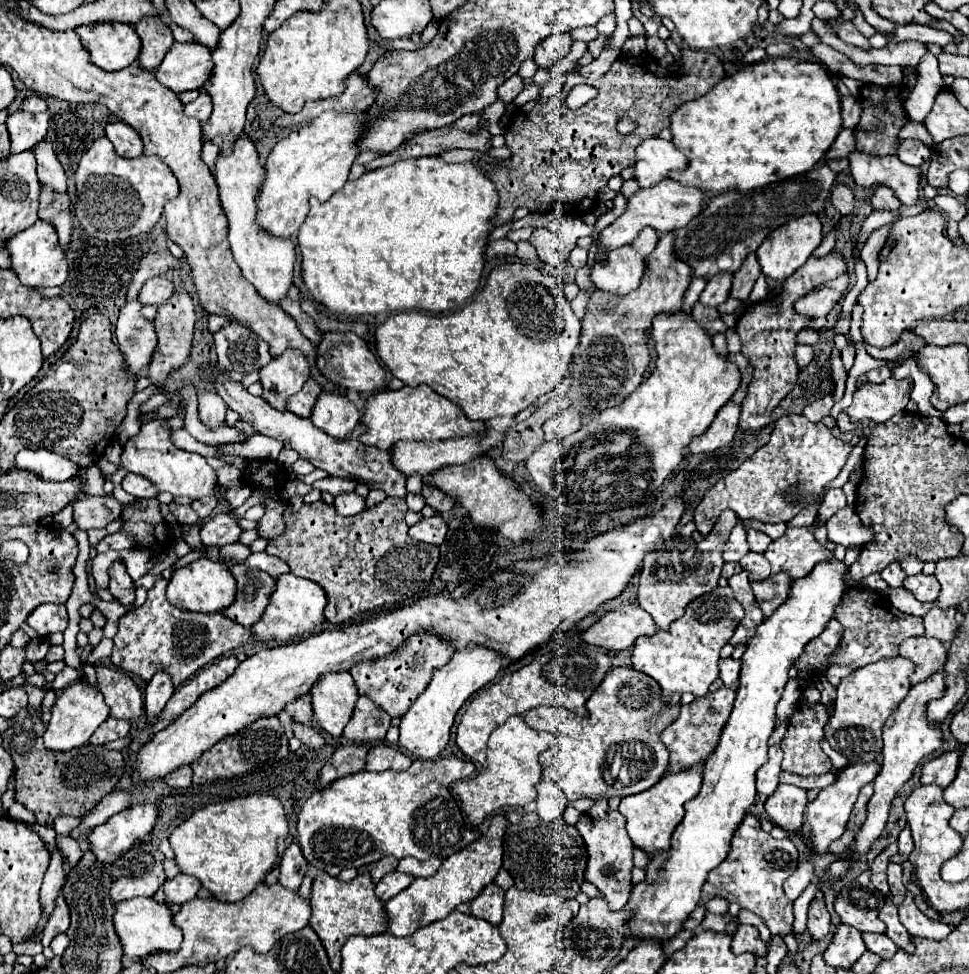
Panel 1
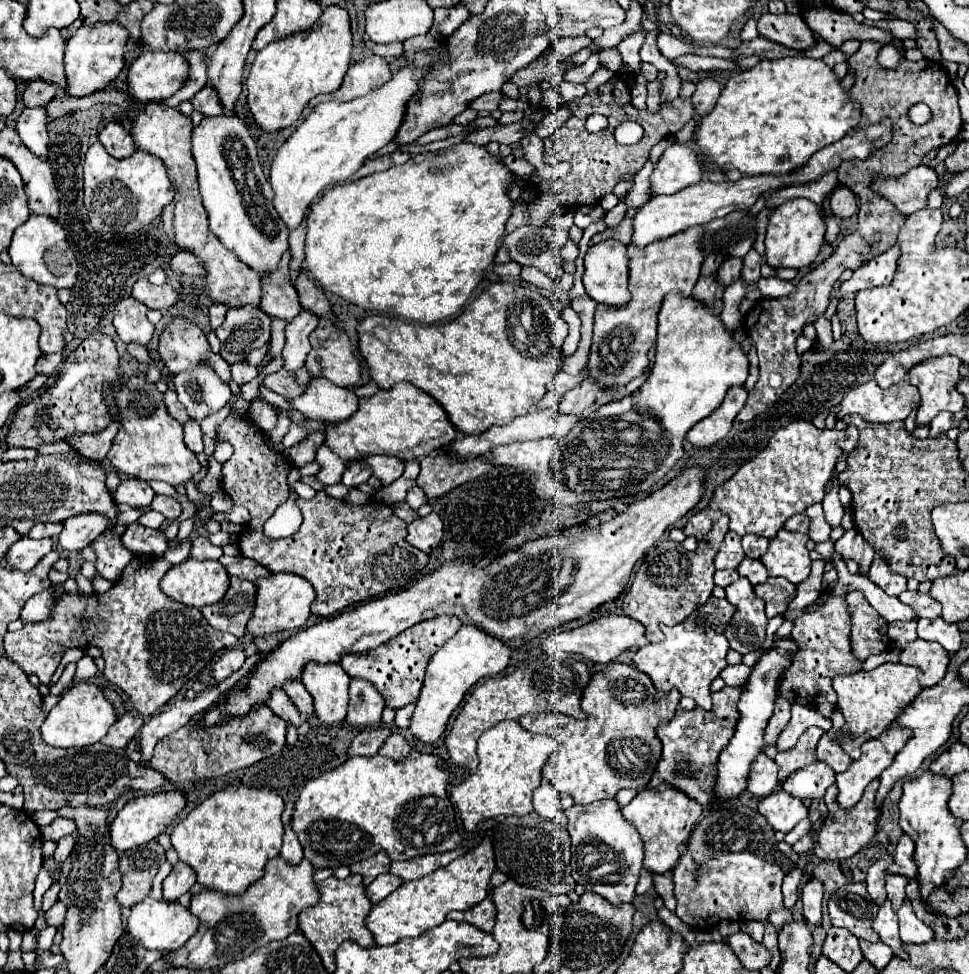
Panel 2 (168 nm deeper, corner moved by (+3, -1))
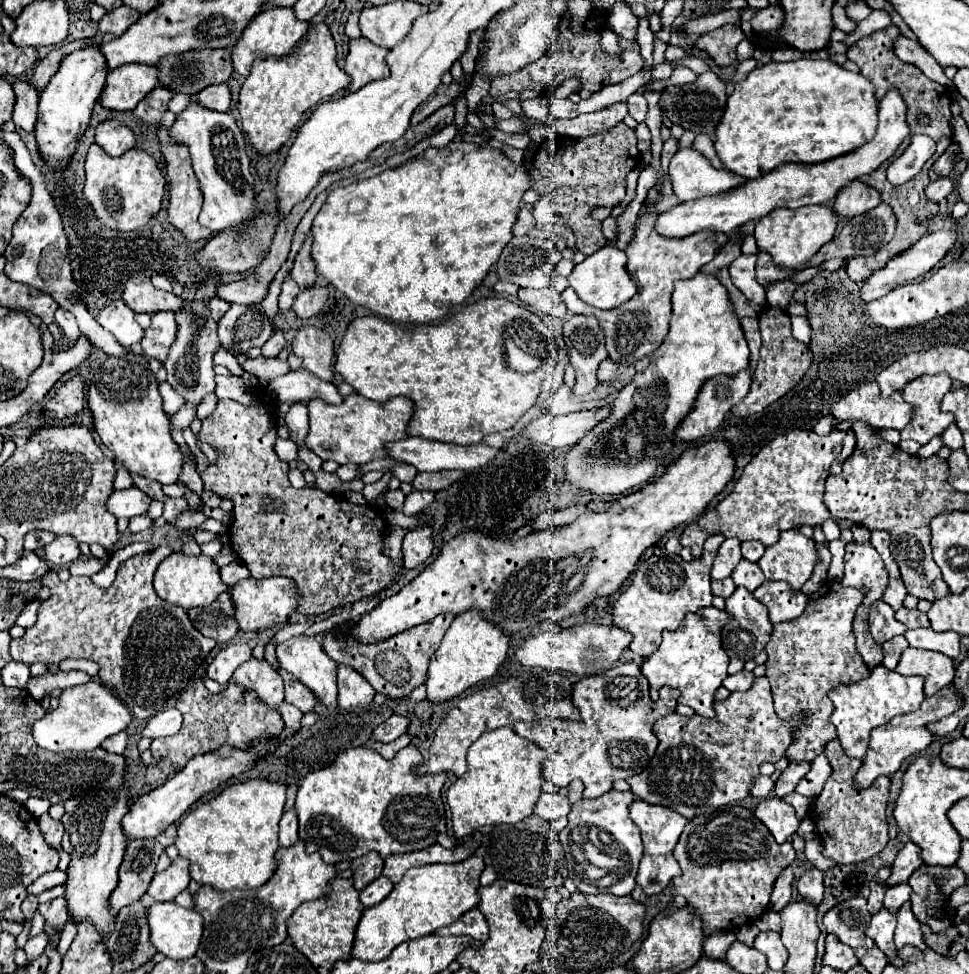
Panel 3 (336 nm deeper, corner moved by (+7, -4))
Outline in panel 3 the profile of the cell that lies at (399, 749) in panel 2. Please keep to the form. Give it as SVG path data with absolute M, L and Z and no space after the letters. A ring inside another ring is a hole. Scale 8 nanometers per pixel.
M402 734L400 738L396 738L394 742L388 742L388 744L382 744L382 742L368 742L366 746L368 748L372 748L374 752L378 752L382 758L386 758L386 760L392 760L402 748L406 748L410 744L410 736L408 734Z

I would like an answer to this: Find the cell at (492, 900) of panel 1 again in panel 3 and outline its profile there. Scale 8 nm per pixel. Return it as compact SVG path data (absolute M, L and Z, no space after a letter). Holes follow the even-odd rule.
M472 908L466 914L462 914L456 922L452 922L450 926L444 926L444 928L436 930L436 934L440 934L440 936L466 934L466 936L472 936L480 942L486 942L488 940L488 924L482 918L482 912L478 908Z

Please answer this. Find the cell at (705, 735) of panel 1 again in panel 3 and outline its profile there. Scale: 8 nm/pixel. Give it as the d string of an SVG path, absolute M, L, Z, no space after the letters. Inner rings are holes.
M766 676L754 678L750 690L732 692L726 700L716 702L714 710L716 710L714 718L704 718L698 714L684 718L678 712L672 712L654 724L654 734L660 740L658 750L644 772L628 778L628 784L636 798L650 804L670 806L688 820L700 814L712 814L712 810L718 810L722 806L732 806L748 796L752 778L760 774L758 766L762 762L778 762L784 756L784 750L792 744L792 728L798 726L796 720L784 722L776 716Z

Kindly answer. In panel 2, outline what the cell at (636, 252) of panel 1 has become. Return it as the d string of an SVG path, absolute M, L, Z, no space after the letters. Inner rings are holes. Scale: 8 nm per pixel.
M606 239L592 245L584 255L582 283L596 303L624 305L630 301L628 291L628 257L626 245Z

